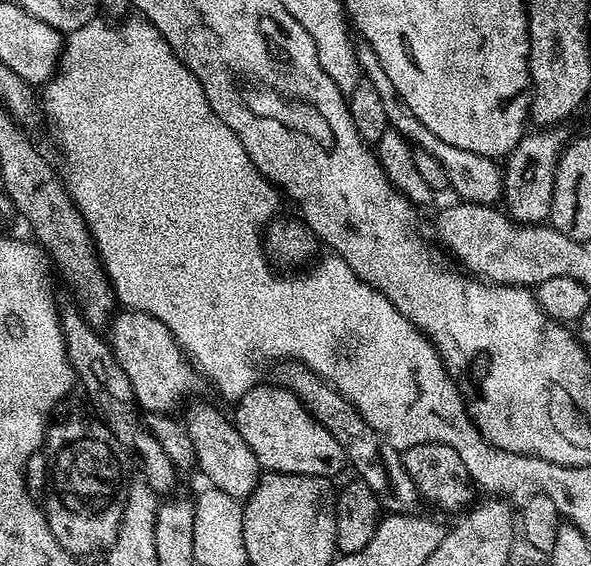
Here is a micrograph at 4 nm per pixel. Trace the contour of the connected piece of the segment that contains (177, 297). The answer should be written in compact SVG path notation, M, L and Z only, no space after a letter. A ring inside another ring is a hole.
M96 18L70 32L66 37L65 47L62 49L54 76L42 89L43 96L41 92L41 112L43 108L48 122L51 123L51 132L59 143L59 152L63 155L63 168L67 171L65 174L62 173L61 180L68 195L71 196L71 201L83 215L88 231L91 232L99 263L103 265L103 270L111 281L116 301L124 309L144 312L158 322L164 323L171 331L172 338L182 348L187 360L201 373L202 379L204 381L207 379L225 399L231 400L230 402L237 402L250 388L256 387L255 364L265 364L269 360L298 362L305 365L310 372L315 372L336 392L343 395L359 411L361 418L369 422L369 426L373 426L373 430L377 430L377 434L381 434L381 438L401 454L406 448L422 444L453 446L453 450L457 450L457 455L461 457L461 462L465 462L465 468L471 475L472 481L478 487L480 484L485 491L492 492L490 494L492 497L506 498L522 506L536 492L544 492L547 496L551 496L556 506L562 510L565 506L565 494L569 490L569 480L549 472L563 472L567 469L567 465L554 464L539 456L529 456L521 452L506 452L487 441L467 413L467 406L462 394L459 393L459 387L447 372L435 345L397 311L387 296L362 280L344 260L331 254L328 255L328 260L321 261L312 272L299 272L296 276L285 277L284 280L271 269L271 264L267 261L269 252L265 247L265 229L278 217L275 215L279 212L280 189L260 174L249 154L245 154L241 138L237 138L237 134L233 134L233 130L229 130L229 126L225 126L225 122L221 122L221 118L213 114L213 106L209 106L205 90L201 90L201 82L197 82L195 75L175 57L163 35L152 24L140 22L138 19L130 20L108 22L106 19ZM163 273L165 273L163 283L155 290L157 282L154 278L161 277ZM283 304L291 304L291 316L283 316Z

